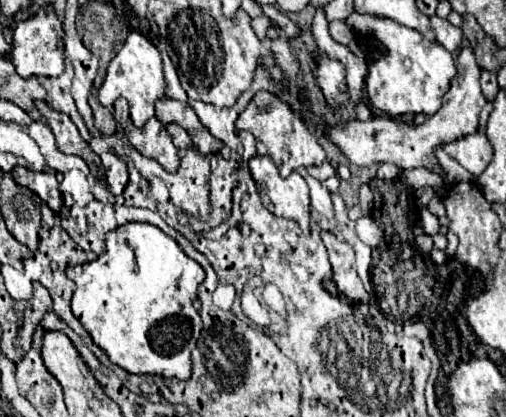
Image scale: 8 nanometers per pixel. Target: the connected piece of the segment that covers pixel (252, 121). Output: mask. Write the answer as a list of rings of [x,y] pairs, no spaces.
[[[257,92],[247,104],[247,108],[239,114],[235,126],[239,130],[251,132],[257,140],[261,140],[267,146],[269,156],[273,158],[283,178],[287,178],[299,166],[315,166],[325,160],[325,150],[319,146],[317,138],[311,134],[307,124],[297,114],[293,114],[293,110],[289,110],[289,106],[273,92]]]

